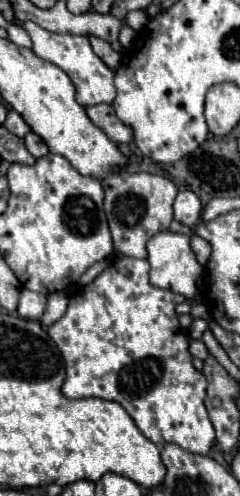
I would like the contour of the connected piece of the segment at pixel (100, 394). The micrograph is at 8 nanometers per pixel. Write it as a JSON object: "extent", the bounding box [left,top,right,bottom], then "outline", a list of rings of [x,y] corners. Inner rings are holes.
{"extent":[47,256,215,454],"outline":[[[121,256],[115,260],[115,264],[111,264],[107,270],[103,270],[91,284],[83,286],[79,290],[79,294],[73,294],[69,298],[69,306],[67,306],[67,312],[63,314],[63,318],[59,318],[57,322],[53,322],[47,330],[47,334],[53,338],[53,342],[57,344],[57,348],[61,350],[63,354],[63,360],[65,360],[65,382],[63,382],[63,396],[67,398],[89,398],[89,396],[95,396],[95,398],[103,398],[103,400],[111,400],[111,402],[117,402],[121,404],[127,414],[133,418],[135,426],[141,430],[141,434],[151,440],[153,444],[163,444],[163,442],[173,442],[177,446],[181,446],[183,450],[189,450],[193,454],[209,454],[211,446],[213,446],[213,440],[215,440],[215,430],[213,430],[213,424],[207,416],[207,410],[205,410],[205,390],[207,390],[207,380],[201,372],[195,370],[193,362],[191,362],[191,354],[189,354],[189,338],[187,336],[177,336],[181,332],[181,326],[179,326],[179,320],[177,320],[177,314],[175,314],[175,306],[185,302],[187,298],[181,296],[181,294],[173,294],[171,290],[161,290],[157,286],[153,286],[149,282],[149,262],[145,258],[129,258],[129,256]]]}

